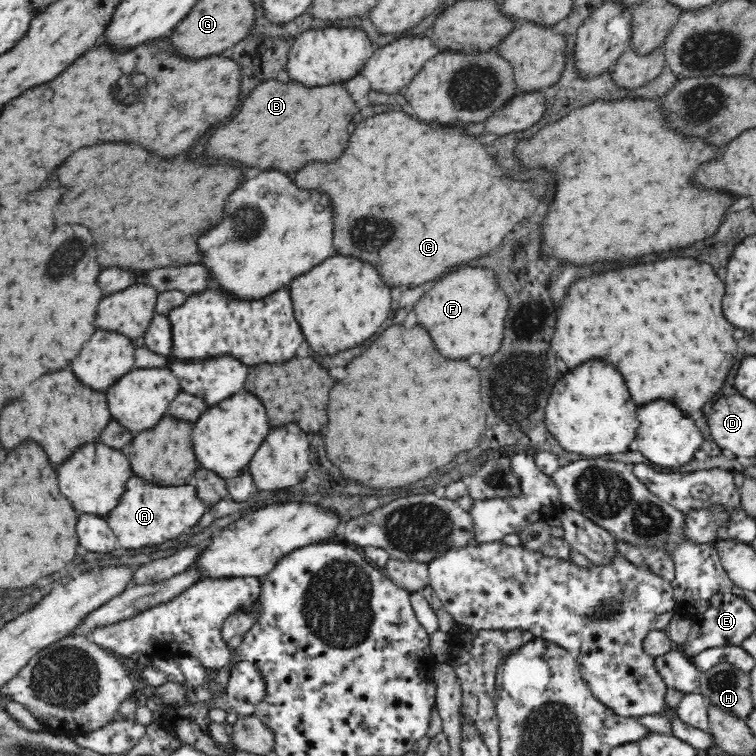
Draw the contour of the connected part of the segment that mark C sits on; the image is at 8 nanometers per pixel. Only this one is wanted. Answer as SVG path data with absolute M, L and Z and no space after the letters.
M389 110L356 124L348 148L338 160L310 162L296 174L294 182L330 196L334 204L334 248L340 254L374 262L388 286L418 286L444 274L446 268L496 248L540 204L542 188L536 182L510 180L504 168L494 158L484 158L484 154L466 126L432 128L402 110Z

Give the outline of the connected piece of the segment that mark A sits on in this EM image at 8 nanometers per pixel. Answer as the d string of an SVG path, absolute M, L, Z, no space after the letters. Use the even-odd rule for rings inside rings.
M138 475L130 476L126 482L126 492L118 498L118 504L104 518L117 536L121 548L142 548L150 544L160 544L172 540L184 530L198 524L208 506L197 495L194 486L168 486L160 488L157 484L142 480Z

